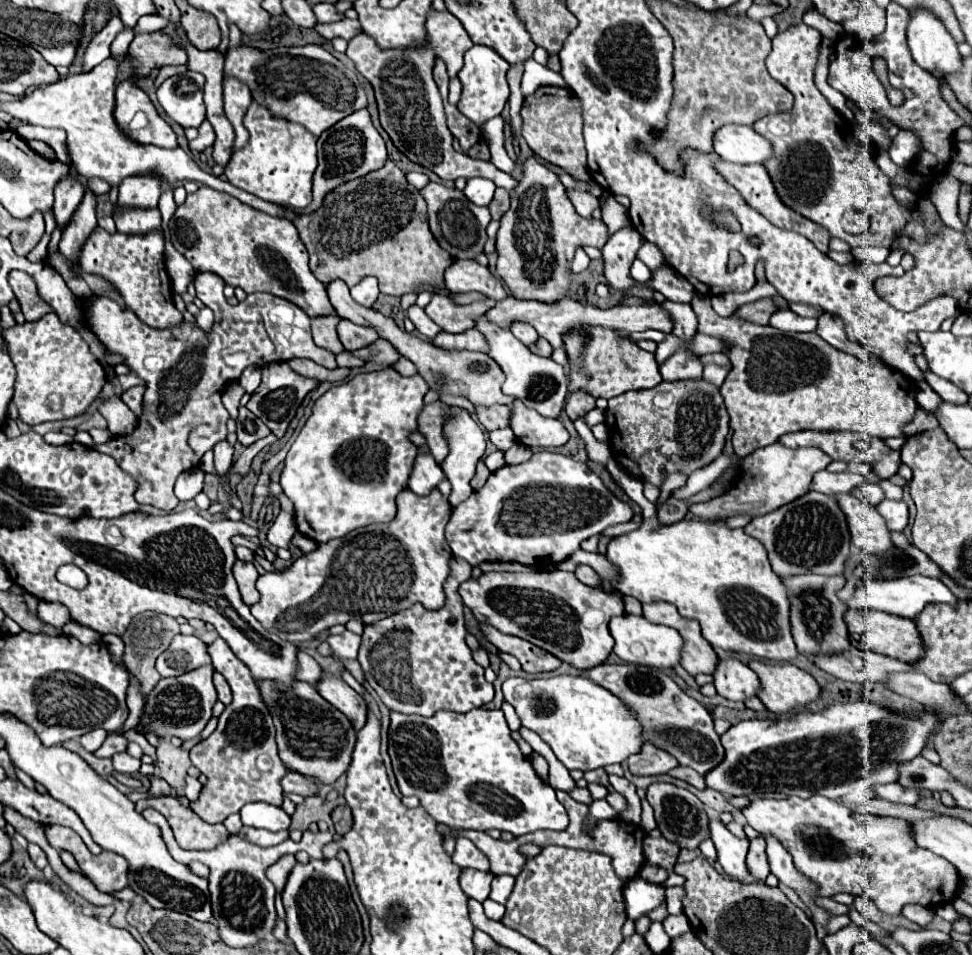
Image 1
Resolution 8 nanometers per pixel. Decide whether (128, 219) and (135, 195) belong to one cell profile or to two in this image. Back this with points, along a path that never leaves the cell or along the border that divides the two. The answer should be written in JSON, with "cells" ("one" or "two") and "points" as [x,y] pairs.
{"cells":"two","points":[[115,208],[149,209],[157,207]]}

